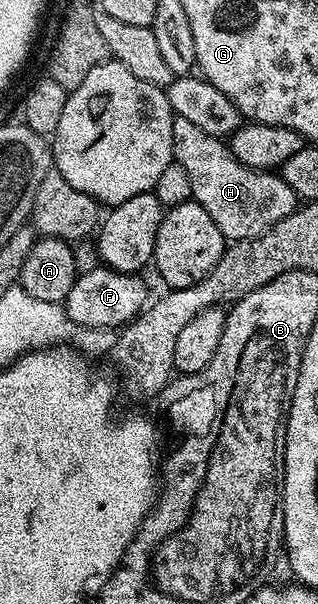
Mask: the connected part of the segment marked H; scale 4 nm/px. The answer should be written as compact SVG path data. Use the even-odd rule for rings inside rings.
M175 118L172 125L174 162L188 173L192 199L216 221L216 229L228 241L260 237L276 221L284 221L300 206L300 196L273 170L245 167L233 156L223 140L204 133L192 121Z

